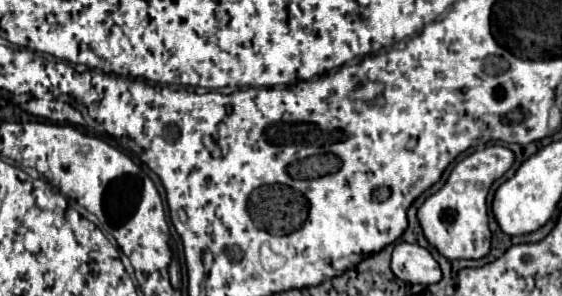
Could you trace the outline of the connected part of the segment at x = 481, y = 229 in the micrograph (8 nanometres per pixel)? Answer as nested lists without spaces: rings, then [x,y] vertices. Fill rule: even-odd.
[[[489,146],[477,150],[455,164],[445,186],[431,194],[417,210],[417,220],[423,228],[427,242],[437,248],[445,258],[471,258],[479,260],[489,254],[491,230],[487,216],[487,194],[491,184],[501,178],[513,164],[513,152],[505,146]]]

